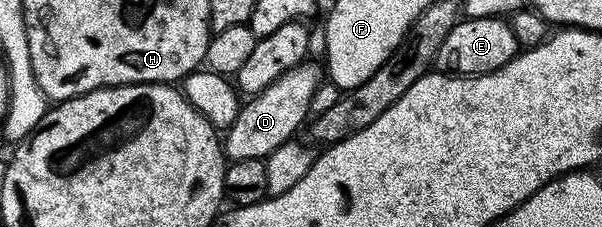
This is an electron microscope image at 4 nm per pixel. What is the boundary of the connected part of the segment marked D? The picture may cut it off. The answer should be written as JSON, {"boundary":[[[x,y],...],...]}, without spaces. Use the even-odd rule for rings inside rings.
{"boundary":[[[303,62],[297,64],[292,70],[280,74],[272,86],[263,92],[251,95],[250,100],[239,107],[236,122],[225,129],[224,151],[227,161],[256,158],[265,160],[272,155],[281,144],[295,139],[299,135],[298,127],[307,123],[311,115],[313,95],[324,81],[324,68],[321,63],[310,64]]]}

